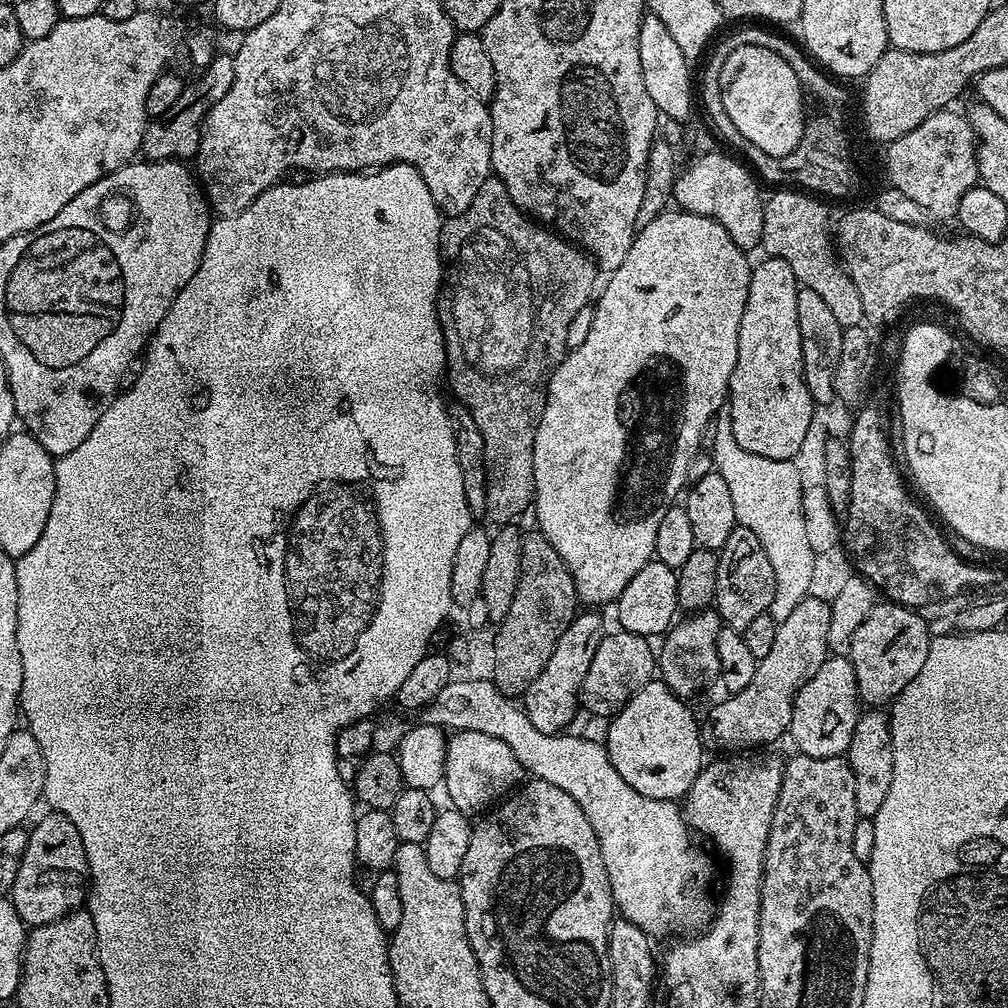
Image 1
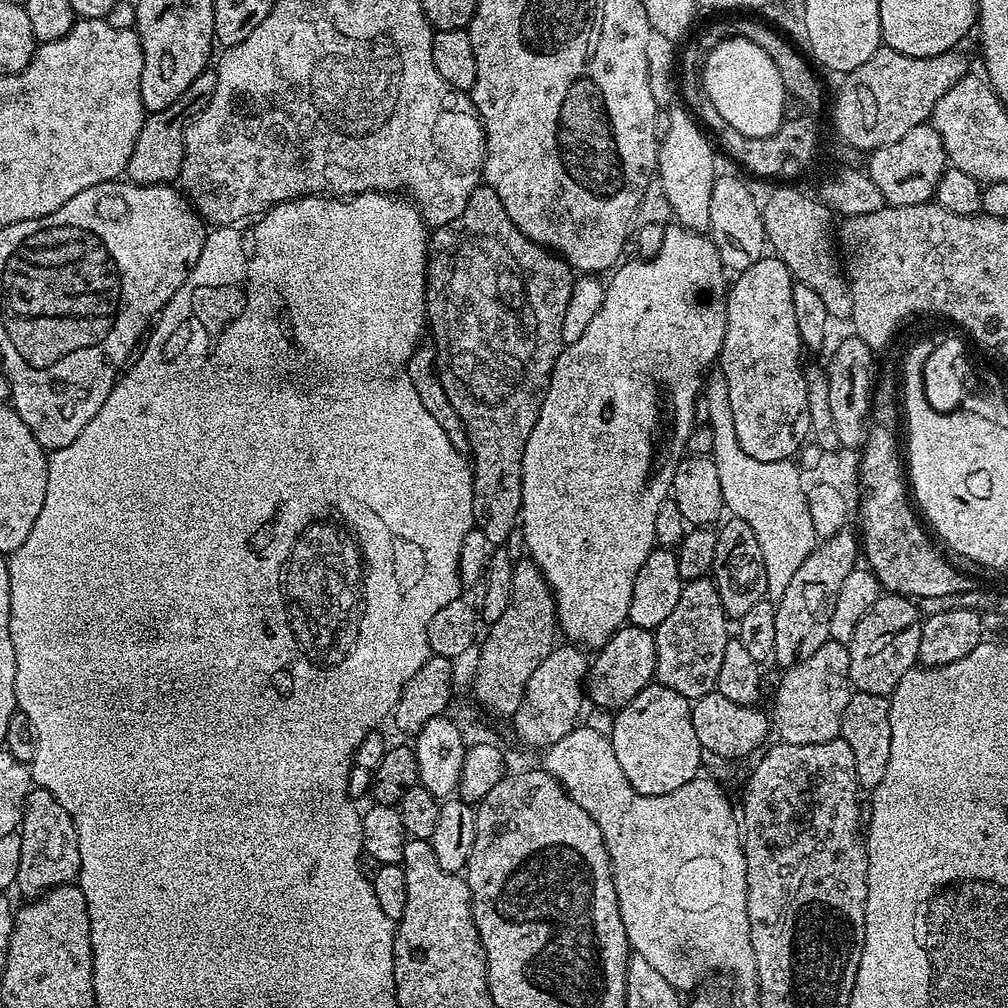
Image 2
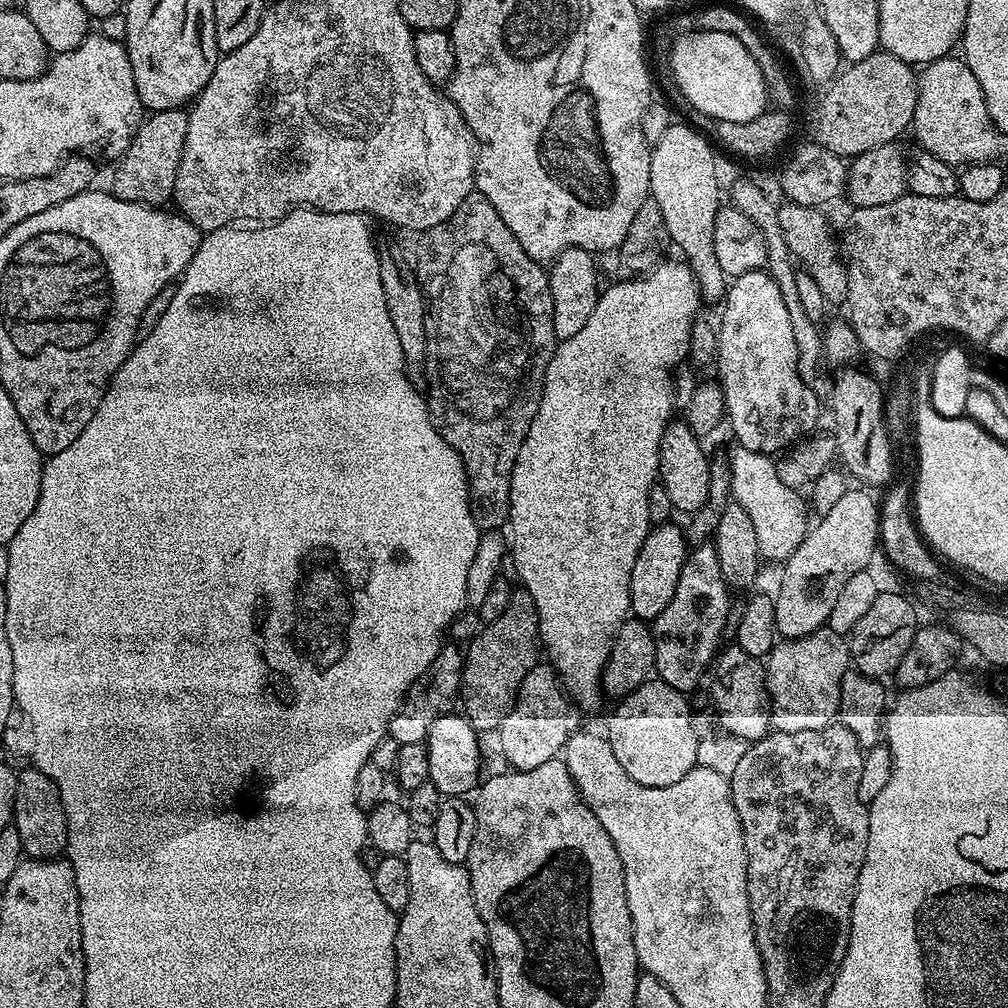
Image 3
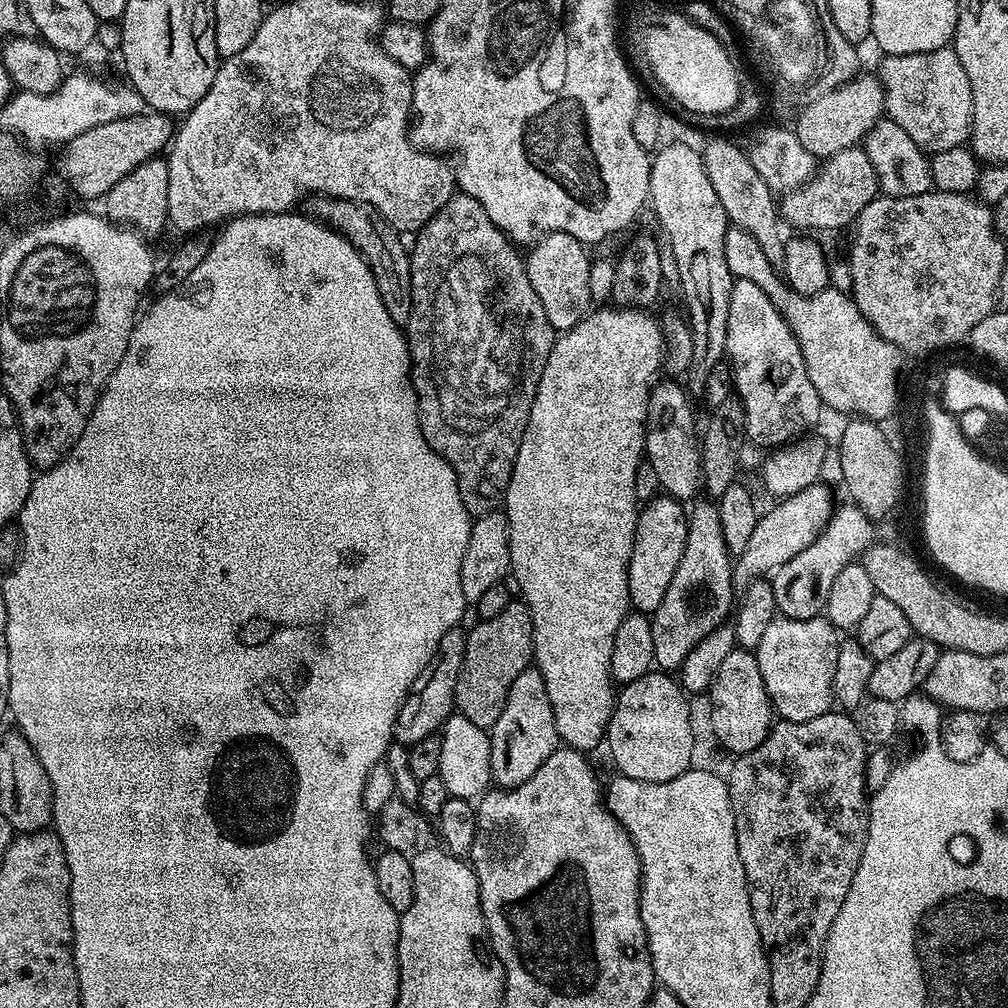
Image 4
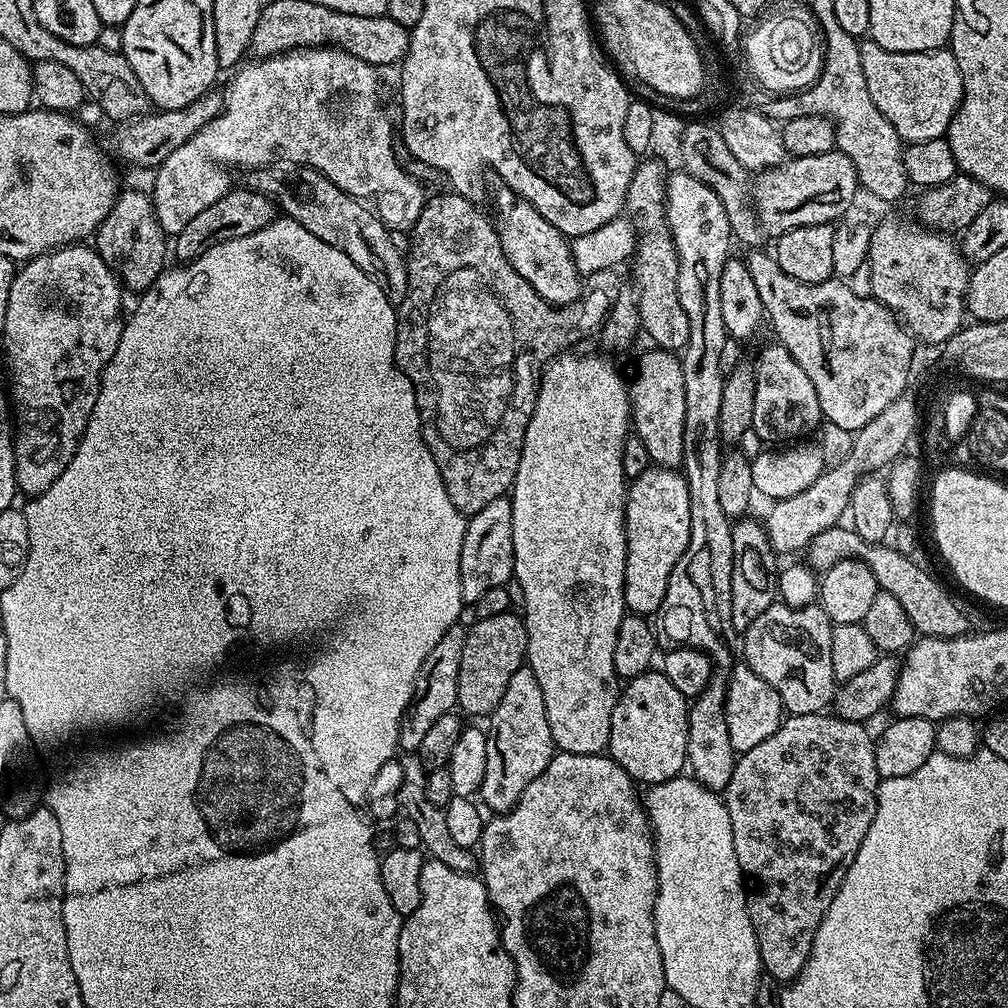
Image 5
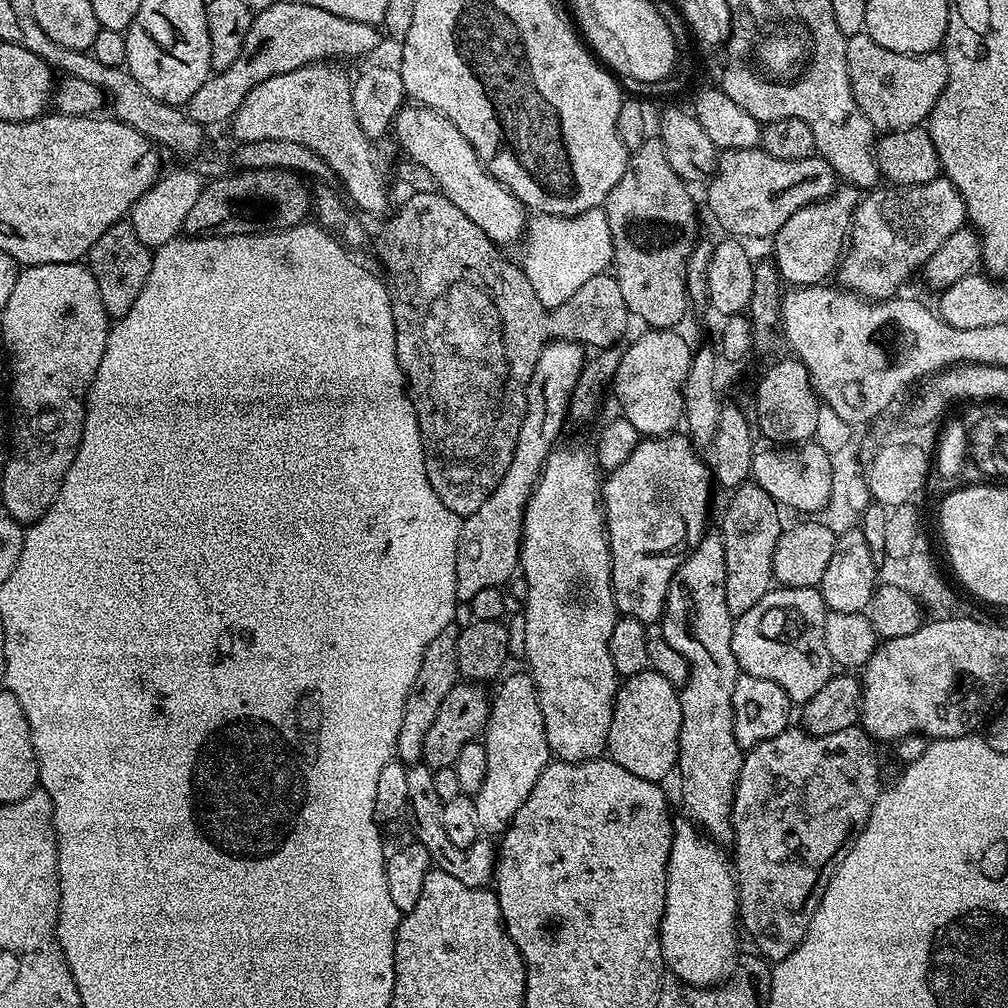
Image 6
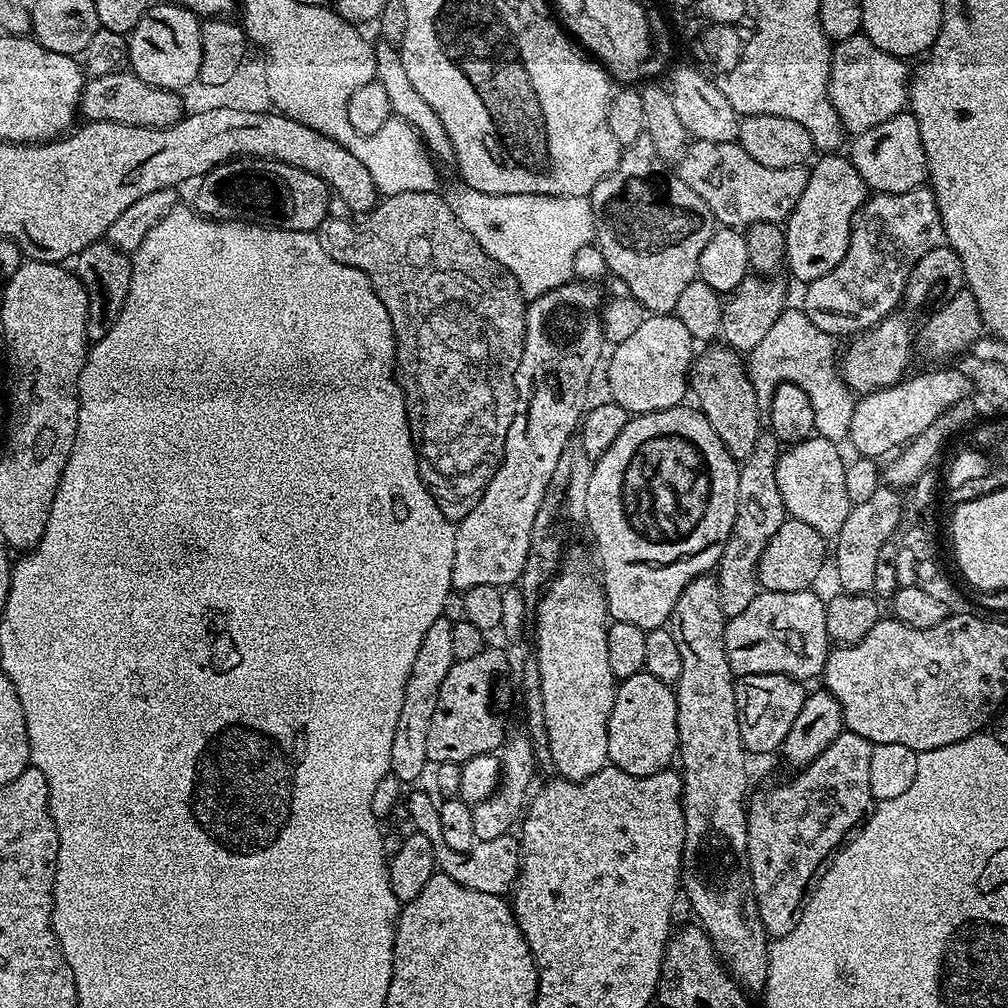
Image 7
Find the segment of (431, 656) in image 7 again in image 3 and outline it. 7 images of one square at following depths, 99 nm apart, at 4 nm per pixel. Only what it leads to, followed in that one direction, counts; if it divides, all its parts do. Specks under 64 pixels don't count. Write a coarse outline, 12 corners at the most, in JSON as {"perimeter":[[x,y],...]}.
{"perimeter":[[445,643],[388,723],[402,744],[424,744],[453,711],[464,652]]}

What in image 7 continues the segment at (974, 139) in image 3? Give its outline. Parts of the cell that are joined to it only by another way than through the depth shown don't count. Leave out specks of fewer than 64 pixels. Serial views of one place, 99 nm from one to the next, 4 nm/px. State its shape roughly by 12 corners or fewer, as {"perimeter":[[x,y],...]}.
{"perimeter":[[863,34],[833,47],[828,93],[849,133],[905,111],[910,68]]}

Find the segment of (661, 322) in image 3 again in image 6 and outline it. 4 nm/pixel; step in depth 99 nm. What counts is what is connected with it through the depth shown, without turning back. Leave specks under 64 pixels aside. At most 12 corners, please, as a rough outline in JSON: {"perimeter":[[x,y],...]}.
{"perimeter":[[595,451],[524,511],[527,671],[549,753],[605,755],[618,677]]}

